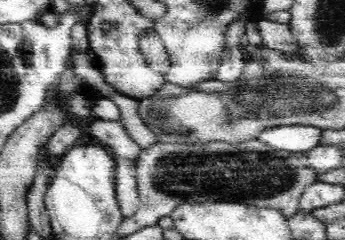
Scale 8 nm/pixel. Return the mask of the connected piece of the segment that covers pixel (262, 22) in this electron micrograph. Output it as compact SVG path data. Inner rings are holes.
M259 16L256 25L262 38L262 46L280 52L292 52L297 57L298 45L294 33L290 31L290 23L268 21Z

